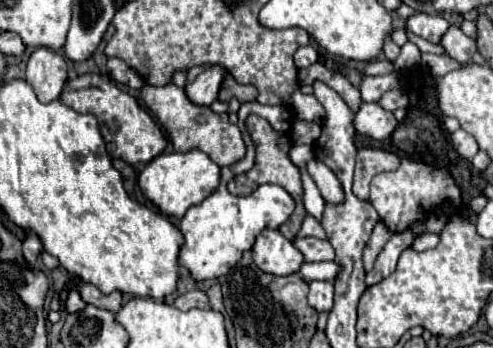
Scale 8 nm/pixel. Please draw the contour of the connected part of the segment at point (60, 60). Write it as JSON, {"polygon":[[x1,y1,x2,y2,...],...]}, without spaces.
{"polygon":[[37,48,27,60,25,80,33,86,39,100,59,100,61,90,67,82,67,62,61,54,49,48]]}

